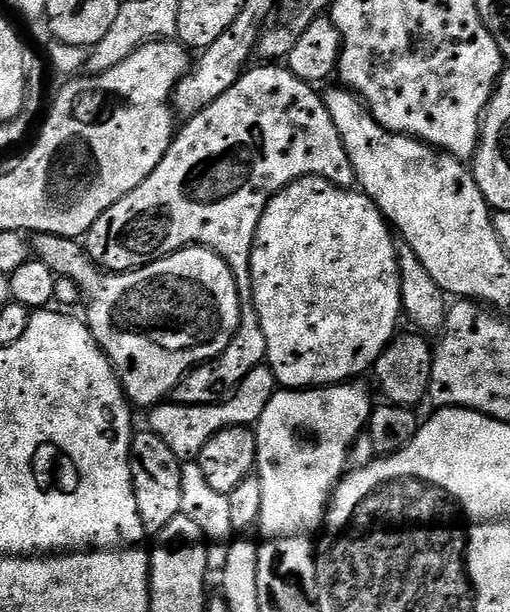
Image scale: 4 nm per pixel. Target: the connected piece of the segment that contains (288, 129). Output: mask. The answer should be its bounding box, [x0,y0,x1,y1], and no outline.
[83,66,355,403]

